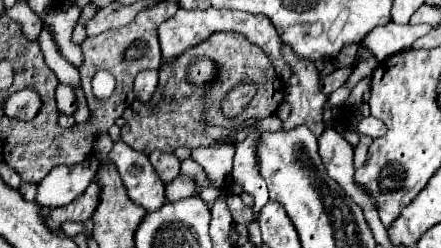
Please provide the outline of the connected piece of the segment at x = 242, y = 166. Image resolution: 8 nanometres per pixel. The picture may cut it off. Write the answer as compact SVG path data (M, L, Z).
M251 131L241 143L237 143L237 153L233 161L233 181L237 181L249 195L255 197L253 205L254 220L258 222L259 209L269 201L265 179L259 173L257 161L257 143L261 139L261 131Z

